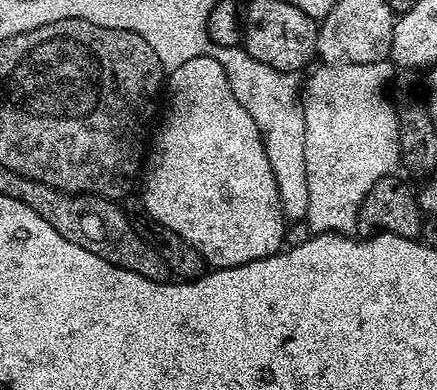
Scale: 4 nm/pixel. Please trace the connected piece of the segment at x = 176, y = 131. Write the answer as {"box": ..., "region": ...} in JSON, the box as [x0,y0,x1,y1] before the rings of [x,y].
{"box":[142,53,286,268],"region":[[[211,53],[186,60],[182,68],[167,75],[166,94],[167,90],[168,115],[160,126],[160,138],[164,143],[157,148],[156,154],[147,155],[146,169],[142,174],[143,209],[158,220],[158,224],[166,224],[166,228],[178,232],[182,240],[194,244],[205,263],[212,268],[245,266],[254,260],[281,253],[286,219],[274,170],[270,168],[270,160],[266,160],[266,148],[258,124],[254,124],[250,112],[238,104],[226,68],[222,68]]]}

